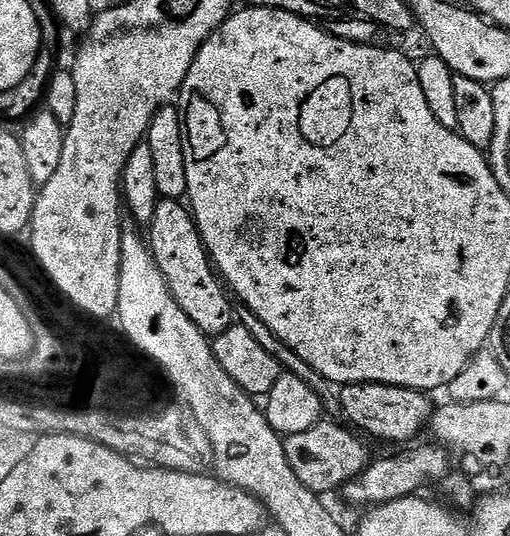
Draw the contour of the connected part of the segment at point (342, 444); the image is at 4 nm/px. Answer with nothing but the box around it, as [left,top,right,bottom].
[283,422,370,494]

